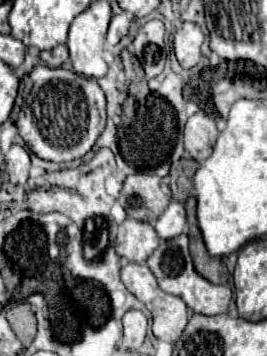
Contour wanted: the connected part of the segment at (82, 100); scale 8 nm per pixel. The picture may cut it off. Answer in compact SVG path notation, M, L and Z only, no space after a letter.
M38 65L32 69L32 73L26 77L26 87L24 87L24 101L28 103L32 111L32 127L22 127L20 135L26 141L28 149L38 155L40 159L62 163L62 161L72 161L78 157L84 157L96 143L96 139L102 135L104 125L106 125L106 97L100 85L94 79L86 79L76 75L74 71L66 71L62 67L50 69L44 65Z

